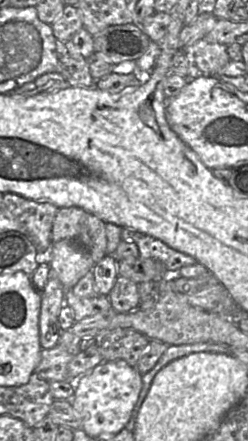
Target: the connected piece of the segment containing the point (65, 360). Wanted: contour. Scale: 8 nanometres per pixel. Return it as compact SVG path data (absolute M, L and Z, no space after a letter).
M59 344L51 349L42 348L41 360L35 373L47 382L68 381L68 365L73 356Z

